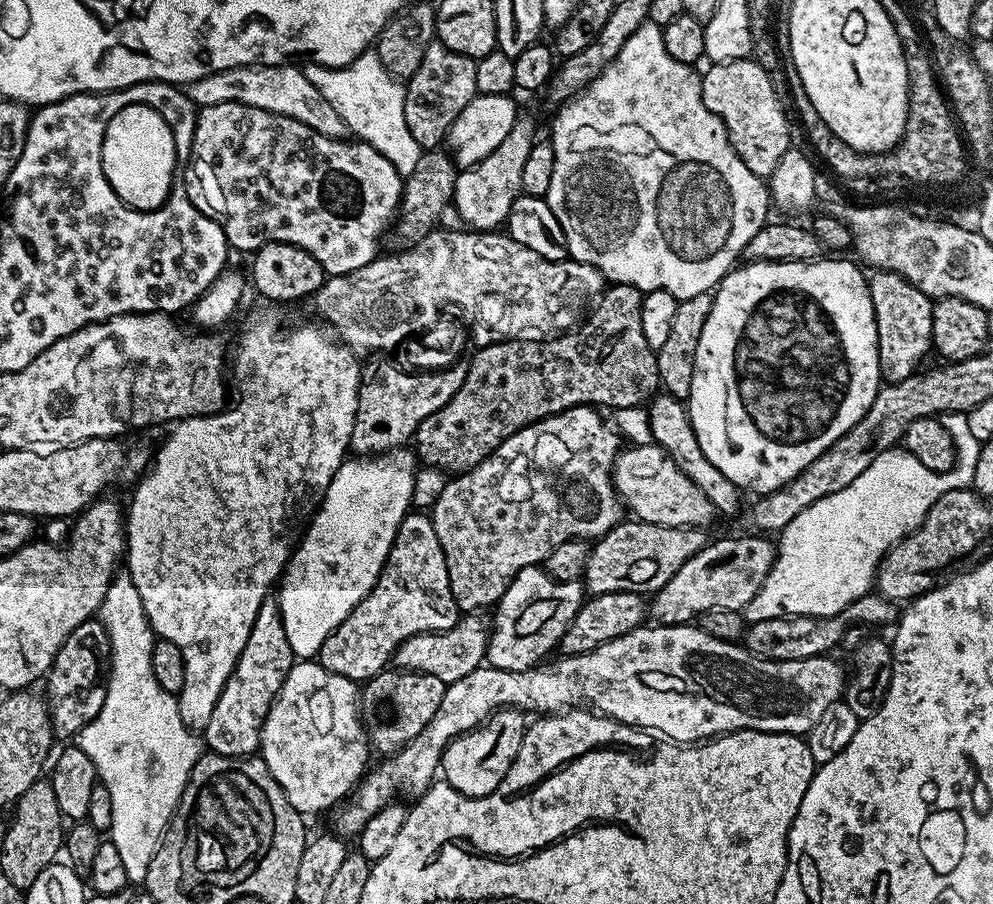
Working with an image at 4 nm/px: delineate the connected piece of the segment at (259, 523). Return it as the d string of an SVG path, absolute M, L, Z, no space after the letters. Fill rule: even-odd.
M264 316L257 324L250 325L240 336L236 361L233 364L231 361L230 364L230 376L231 379L232 376L236 379L240 401L233 408L225 407L212 416L186 416L183 420L175 421L169 427L172 429L169 430L168 437L151 457L150 467L139 477L135 485L137 488L132 492L132 505L127 505L126 508L126 574L138 590L138 598L142 598L142 606L146 610L146 618L153 633L159 639L174 642L174 646L182 650L182 660L186 662L186 682L182 682L182 690L178 694L180 713L182 722L186 722L189 730L197 734L203 733L206 722L210 722L210 714L214 714L214 702L218 702L218 694L222 694L222 686L226 686L226 678L230 678L242 654L242 646L246 646L246 638L250 638L250 630L254 626L254 618L258 618L262 602L269 599L271 592L268 591L271 588L273 591L274 585L283 576L284 569L288 567L288 559L292 557L294 549L300 543L300 537L315 516L334 474L344 463L352 442L362 364L353 349L321 328L284 329L280 328L279 322L272 316Z

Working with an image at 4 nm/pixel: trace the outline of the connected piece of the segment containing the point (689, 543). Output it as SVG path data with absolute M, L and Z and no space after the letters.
M635 518L625 519L615 524L605 536L599 537L589 547L582 583L593 596L615 592L655 594L662 586L666 586L666 582L670 582L670 578L674 578L674 574L678 574L678 570L682 570L682 562L694 558L694 554L698 554L698 550L702 550L709 543L710 536L706 533L704 528L671 528L661 524L646 524Z

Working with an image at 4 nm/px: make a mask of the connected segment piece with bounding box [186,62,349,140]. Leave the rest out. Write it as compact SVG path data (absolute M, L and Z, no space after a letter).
M295 63L283 64L251 64L238 66L230 70L222 70L210 74L206 78L198 78L187 85L188 97L196 104L197 109L206 106L218 106L222 102L238 102L246 106L254 106L258 110L266 110L274 114L282 114L286 118L294 118L310 130L335 140L343 140L349 135L346 122L330 102L318 91L318 88L306 78L303 67Z

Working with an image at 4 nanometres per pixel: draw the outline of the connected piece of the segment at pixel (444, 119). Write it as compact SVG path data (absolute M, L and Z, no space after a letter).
M433 42L422 57L422 64L413 76L406 80L404 109L406 126L414 134L421 150L436 150L447 141L454 118L466 110L466 106L476 95L476 61L468 56L450 50L445 44Z

